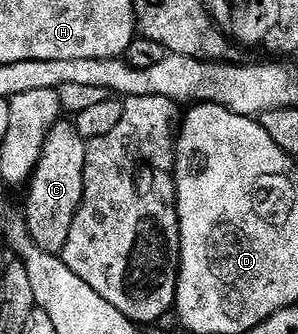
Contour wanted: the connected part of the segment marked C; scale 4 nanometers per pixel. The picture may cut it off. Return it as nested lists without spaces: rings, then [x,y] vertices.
[[[59,121],[44,141],[44,151],[30,178],[26,191],[26,212],[24,218],[32,241],[40,249],[61,256],[64,241],[68,241],[68,229],[78,212],[84,193],[84,161],[87,140],[80,137],[77,122]]]

